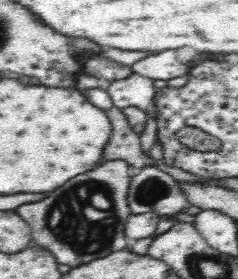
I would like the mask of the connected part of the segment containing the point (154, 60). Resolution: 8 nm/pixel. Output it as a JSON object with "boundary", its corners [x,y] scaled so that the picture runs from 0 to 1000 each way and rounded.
{"boundary":[[[676,183],[660,197],[626,197],[546,244],[559,258],[626,283],[685,283],[685,290],[794,262],[786,233],[744,211],[735,183]]]}

